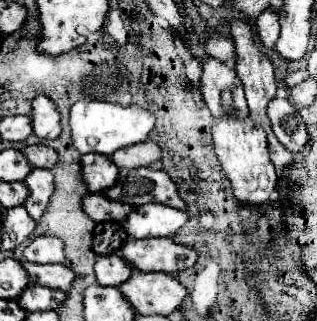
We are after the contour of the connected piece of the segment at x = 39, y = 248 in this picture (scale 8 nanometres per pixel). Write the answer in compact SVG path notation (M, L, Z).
M37 236L25 250L23 256L35 264L63 264L63 242L53 236Z

